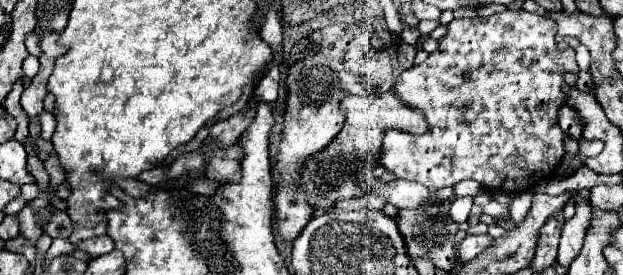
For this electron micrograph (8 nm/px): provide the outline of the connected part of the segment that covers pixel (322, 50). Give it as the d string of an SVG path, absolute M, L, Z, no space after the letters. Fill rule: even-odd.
M333 24L309 34L313 42L313 52L303 58L303 62L293 64L285 76L287 88L287 112L281 130L279 144L279 174L281 184L273 200L277 212L279 236L293 242L297 234L311 220L311 206L307 204L305 192L297 186L301 164L319 148L325 148L333 136L343 128L345 116L339 110L339 102L349 96L377 96L389 92L395 84L393 58L391 52L375 42L375 36L357 24Z

